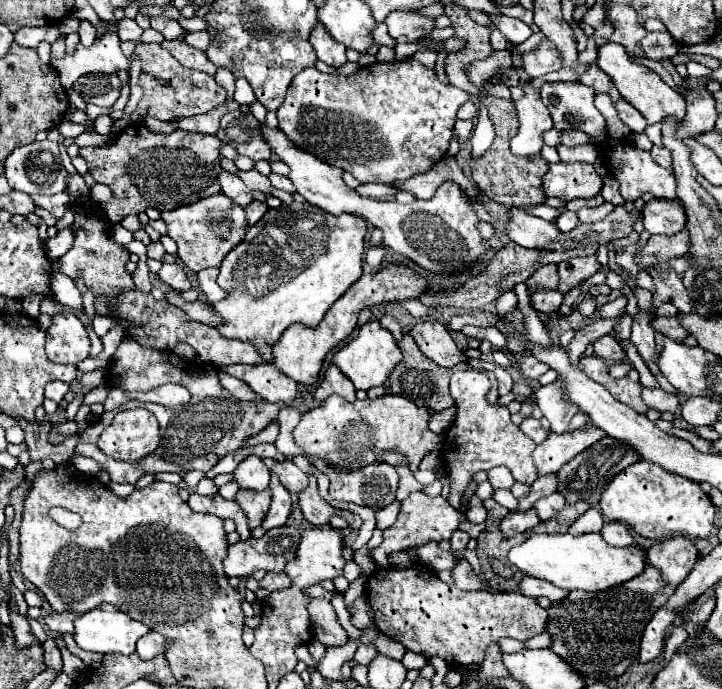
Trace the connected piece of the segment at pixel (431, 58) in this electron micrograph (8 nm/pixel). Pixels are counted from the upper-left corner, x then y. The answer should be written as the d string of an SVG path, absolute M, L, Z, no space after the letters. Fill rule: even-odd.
M429 49L429 50L421 50L418 51L413 58L416 60L422 62L426 67L430 69L435 68L435 63L437 59L437 52L435 50Z

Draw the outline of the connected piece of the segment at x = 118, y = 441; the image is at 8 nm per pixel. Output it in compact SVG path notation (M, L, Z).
M134 408L114 416L114 422L102 432L98 446L116 459L135 461L154 452L158 442L158 420L146 408Z

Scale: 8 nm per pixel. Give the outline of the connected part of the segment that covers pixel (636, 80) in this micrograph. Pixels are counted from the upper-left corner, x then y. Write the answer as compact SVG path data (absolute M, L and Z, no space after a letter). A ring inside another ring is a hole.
M614 42L598 46L598 60L596 60L596 64L598 64L598 68L602 68L612 78L612 82L618 88L620 96L626 102L630 102L650 124L664 122L664 118L668 118L668 116L676 116L678 120L684 118L684 114L686 114L684 98L676 90L672 90L654 70L650 70L650 68L646 68L642 64L632 62L628 52L624 50L624 46L618 46Z

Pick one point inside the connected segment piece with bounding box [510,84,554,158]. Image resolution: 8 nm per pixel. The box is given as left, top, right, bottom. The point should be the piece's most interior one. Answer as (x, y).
(534, 119)

